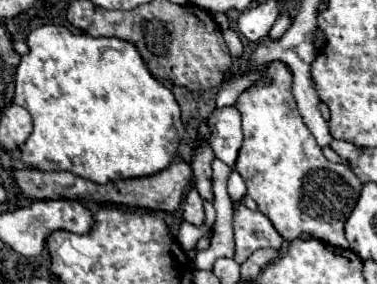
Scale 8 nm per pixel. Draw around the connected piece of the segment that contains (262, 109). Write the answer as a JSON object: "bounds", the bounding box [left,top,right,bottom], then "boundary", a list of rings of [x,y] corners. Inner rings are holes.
{"bounds":[235,61,361,249],"boundary":[[[273,61],[267,77],[267,85],[243,91],[235,103],[243,117],[245,135],[235,169],[245,179],[247,195],[285,241],[293,241],[301,233],[311,233],[333,247],[349,249],[343,227],[359,199],[361,181],[349,165],[331,163],[323,157],[315,137],[297,111],[287,65]]]}

